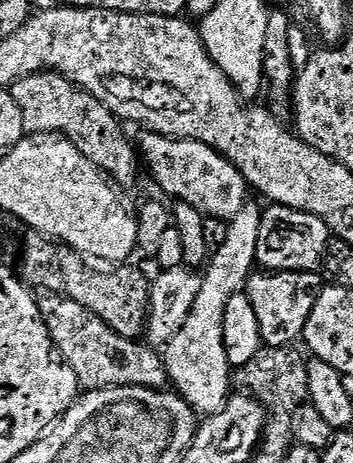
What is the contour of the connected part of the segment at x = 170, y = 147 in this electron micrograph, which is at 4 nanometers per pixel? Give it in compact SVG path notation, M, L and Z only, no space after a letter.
M145 129L143 133L138 138L143 165L152 169L157 184L173 194L173 199L194 204L206 216L229 220L250 201L248 177L217 146L197 138L175 138L157 130Z

